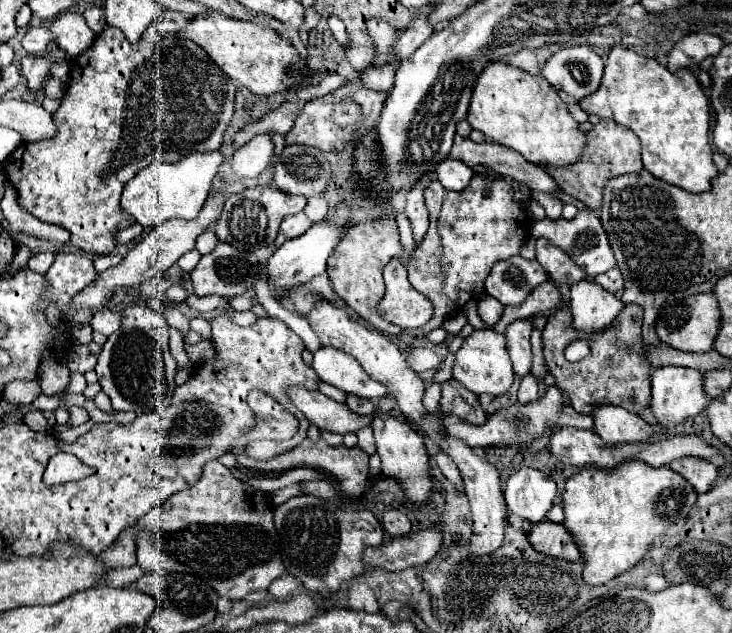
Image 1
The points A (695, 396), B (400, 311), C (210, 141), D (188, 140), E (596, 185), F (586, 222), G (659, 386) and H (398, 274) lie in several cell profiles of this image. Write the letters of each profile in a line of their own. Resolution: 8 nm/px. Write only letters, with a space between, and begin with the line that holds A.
A G
B H
C D
E
F

